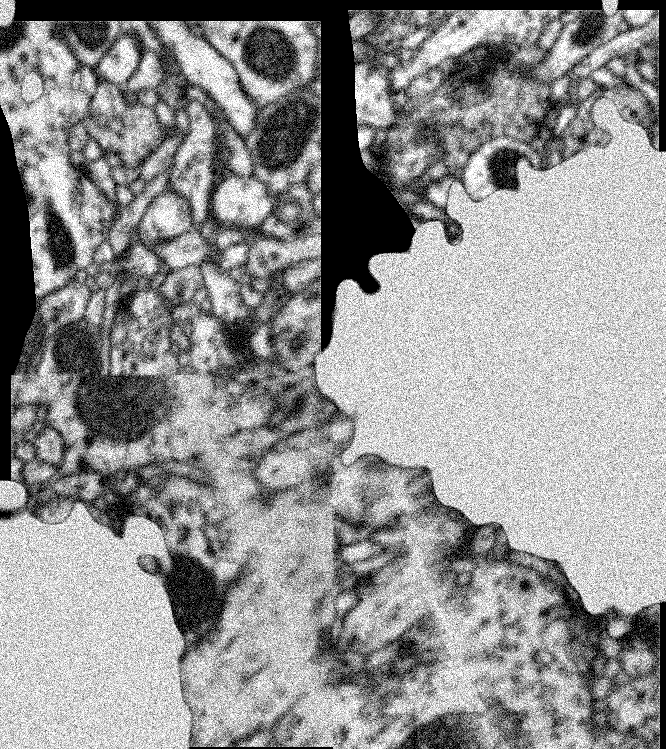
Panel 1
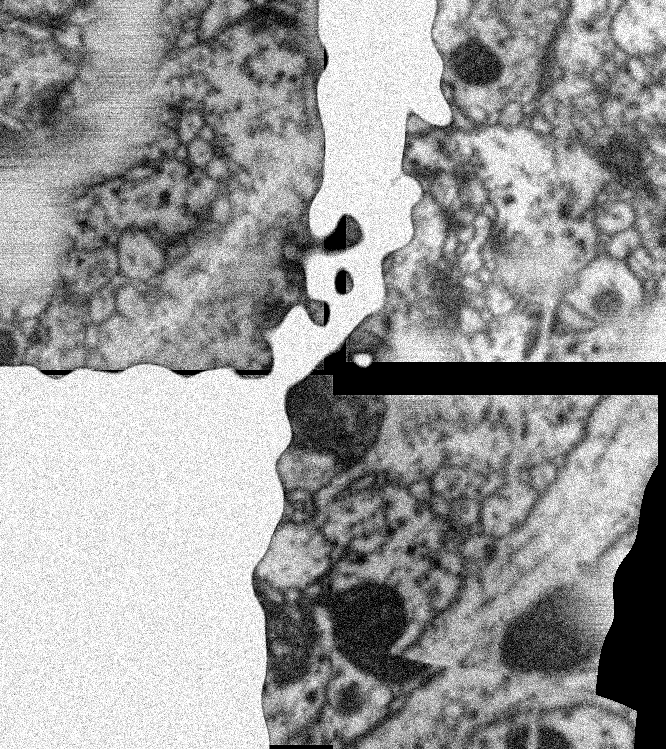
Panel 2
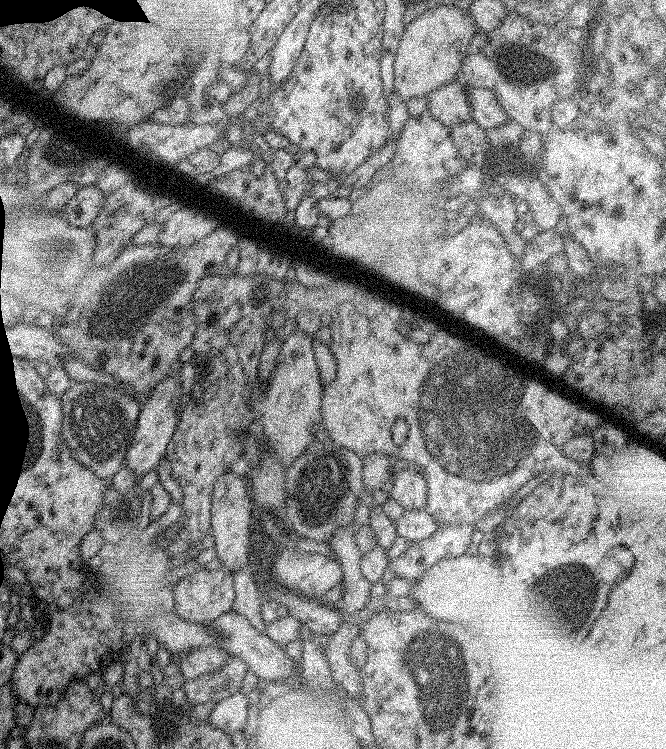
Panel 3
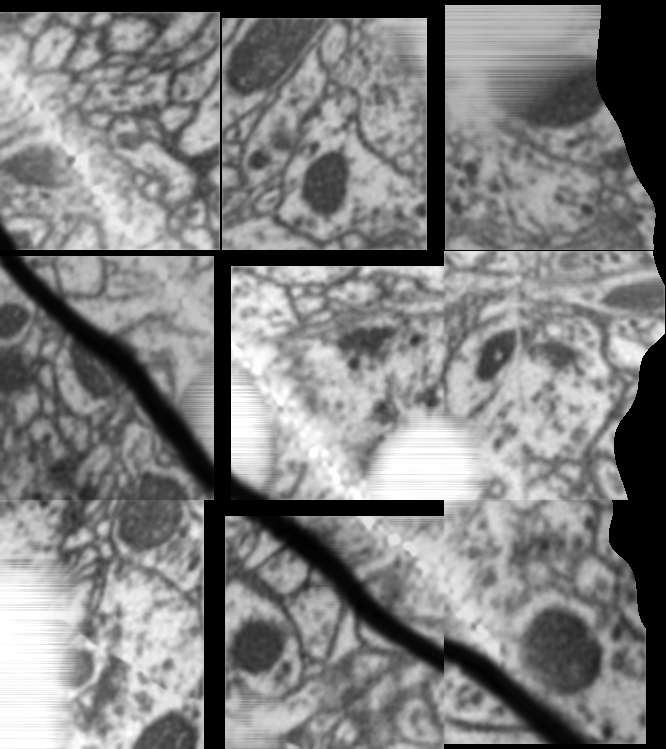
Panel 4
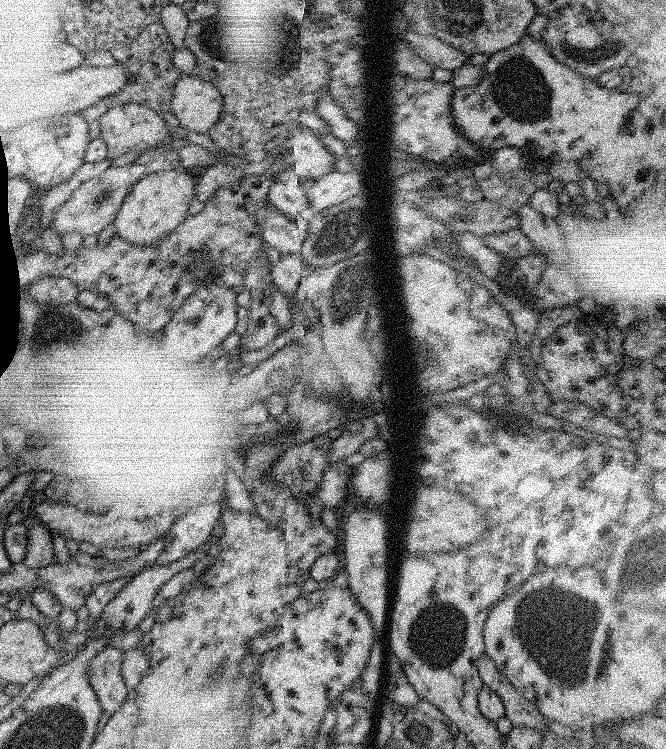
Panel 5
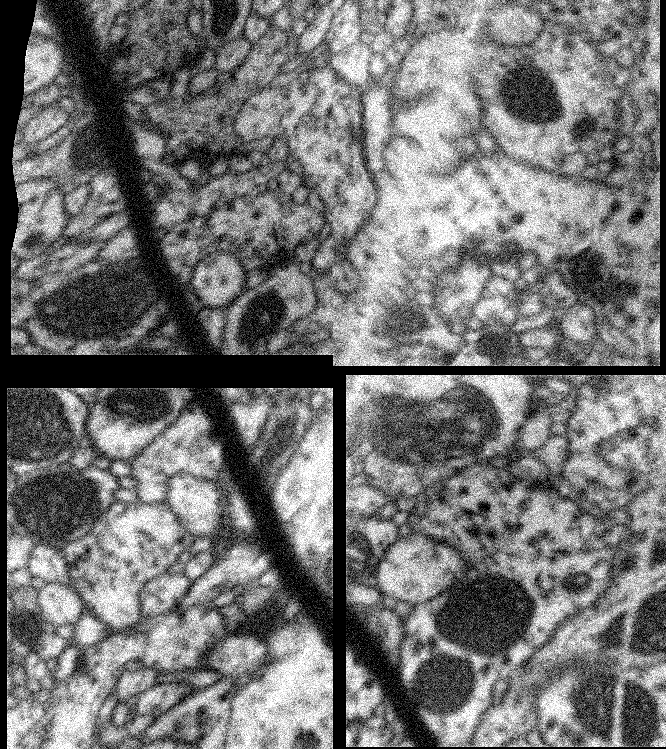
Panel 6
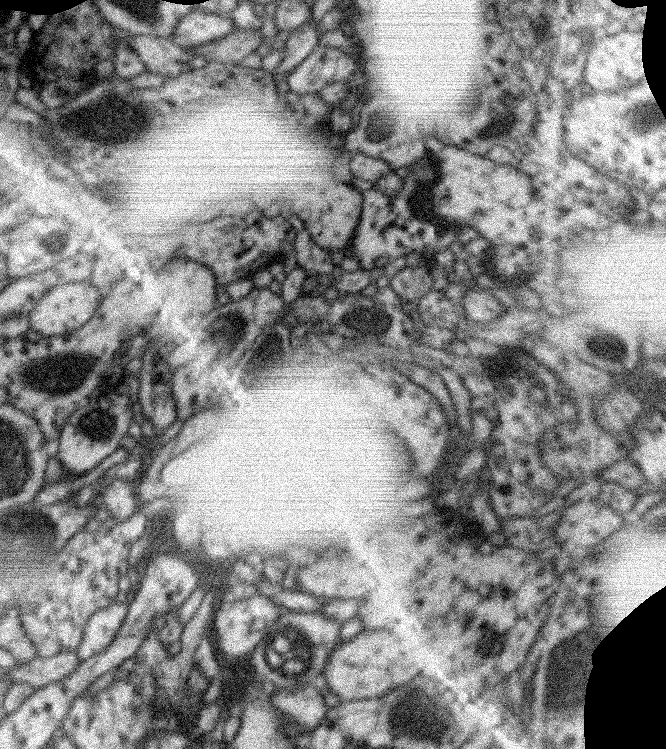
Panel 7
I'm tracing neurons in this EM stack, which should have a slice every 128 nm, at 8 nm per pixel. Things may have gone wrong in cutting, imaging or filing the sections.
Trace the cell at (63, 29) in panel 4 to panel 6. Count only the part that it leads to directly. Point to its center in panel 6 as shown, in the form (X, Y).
(268, 1)

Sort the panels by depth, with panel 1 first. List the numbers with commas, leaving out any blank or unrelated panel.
1, 3, 2, 6, 7, 5, 4

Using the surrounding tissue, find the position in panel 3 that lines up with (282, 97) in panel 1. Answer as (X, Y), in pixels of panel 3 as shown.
(313, 461)

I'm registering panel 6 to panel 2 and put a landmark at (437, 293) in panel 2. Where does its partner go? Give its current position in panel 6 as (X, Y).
(516, 336)

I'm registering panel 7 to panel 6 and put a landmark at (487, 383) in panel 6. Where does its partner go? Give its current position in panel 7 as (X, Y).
(409, 412)

